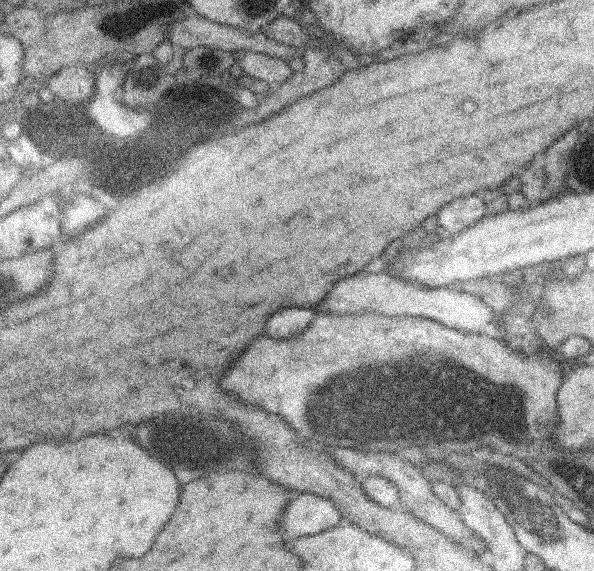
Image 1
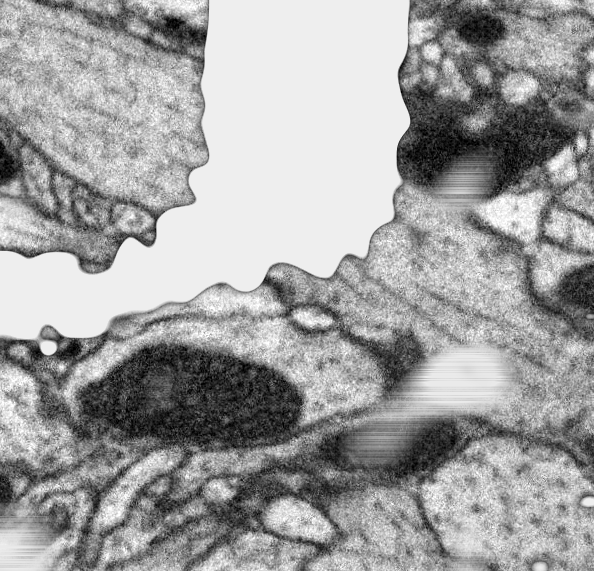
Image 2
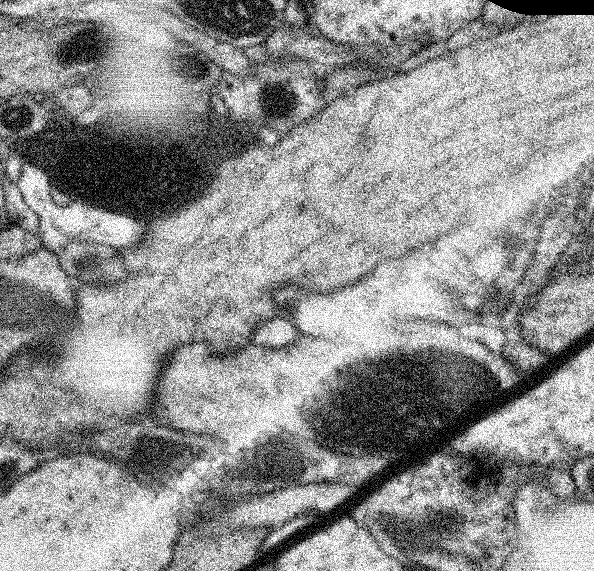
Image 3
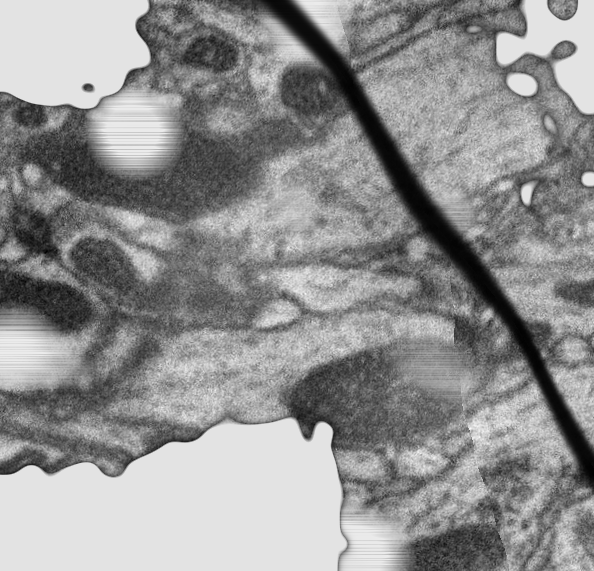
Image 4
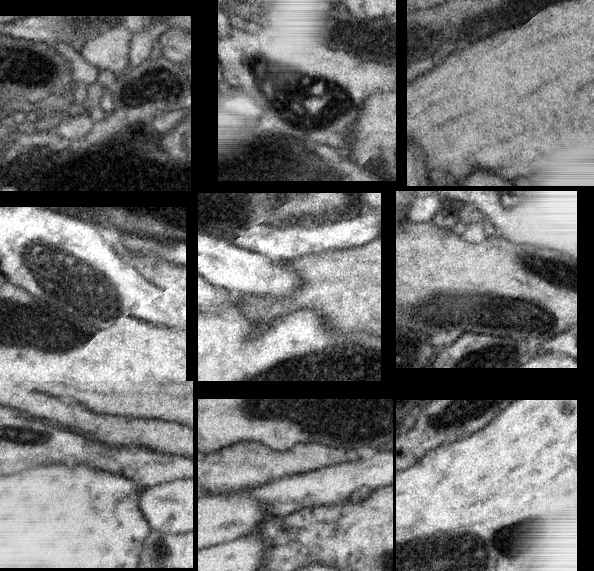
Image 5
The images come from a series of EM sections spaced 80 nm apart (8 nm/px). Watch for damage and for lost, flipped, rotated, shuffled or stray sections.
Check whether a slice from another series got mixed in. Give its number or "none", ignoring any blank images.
none

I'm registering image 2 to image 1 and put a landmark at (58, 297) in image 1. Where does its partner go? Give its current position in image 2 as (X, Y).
(535, 297)

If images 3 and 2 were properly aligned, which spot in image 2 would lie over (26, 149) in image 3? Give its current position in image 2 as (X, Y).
(563, 137)

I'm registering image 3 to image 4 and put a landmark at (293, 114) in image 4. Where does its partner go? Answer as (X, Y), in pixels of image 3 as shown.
(265, 126)

